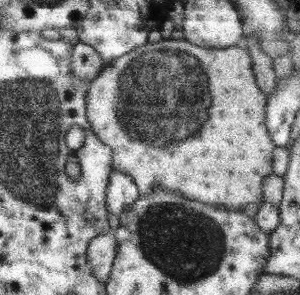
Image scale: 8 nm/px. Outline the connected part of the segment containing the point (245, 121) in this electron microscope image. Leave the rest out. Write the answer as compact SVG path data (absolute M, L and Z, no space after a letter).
M168 38L139 46L104 67L104 71L90 82L86 103L93 133L113 148L114 171L133 177L142 196L165 188L171 192L177 190L189 200L201 198L199 202L237 211L248 204L263 203L263 180L273 174L271 162L277 146L265 124L267 98L267 93L257 84L252 55L244 45L211 49L197 46L186 38Z

